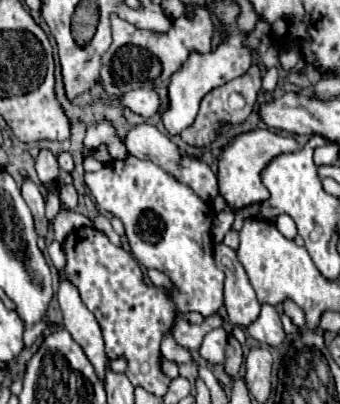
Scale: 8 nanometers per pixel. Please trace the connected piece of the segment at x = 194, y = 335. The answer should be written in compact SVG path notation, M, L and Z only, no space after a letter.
M210 316L210 318L206 318L200 326L188 324L186 320L178 318L176 324L174 324L174 328L172 328L172 336L174 336L174 340L176 340L182 348L186 348L186 350L192 352L192 350L196 350L196 348L200 346L202 338L204 338L210 330L220 328L220 326L222 326L222 318L220 318L220 316Z

